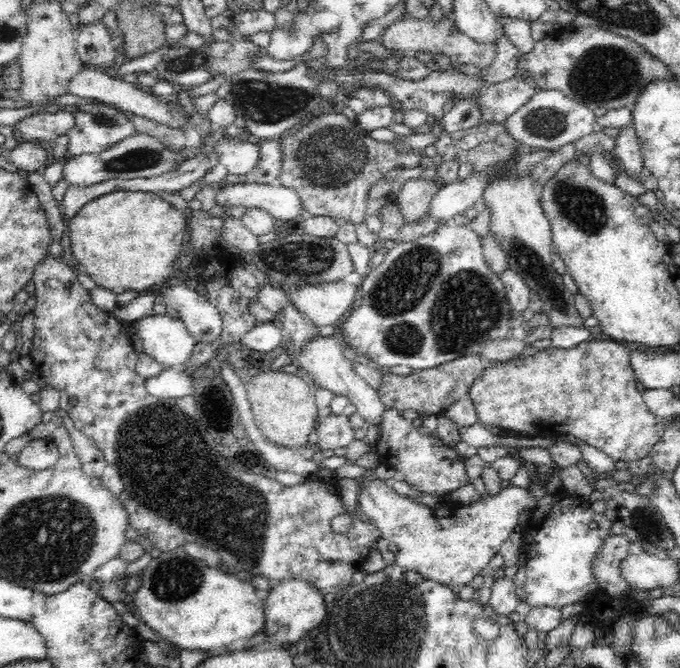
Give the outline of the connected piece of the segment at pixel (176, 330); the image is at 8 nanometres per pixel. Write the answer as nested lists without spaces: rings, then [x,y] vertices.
[[[150,315],[135,321],[133,329],[142,340],[143,353],[164,369],[181,368],[192,359],[197,342],[180,317]]]

